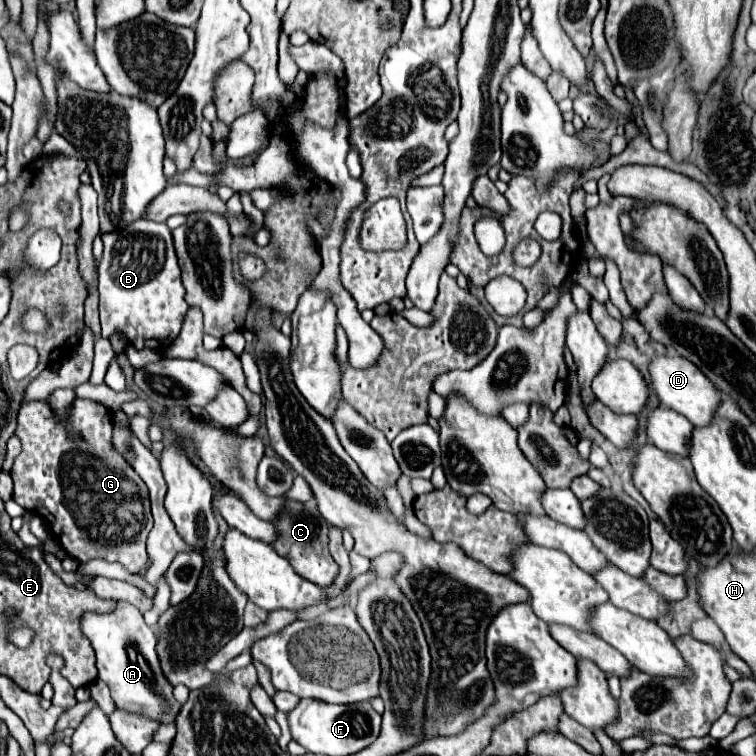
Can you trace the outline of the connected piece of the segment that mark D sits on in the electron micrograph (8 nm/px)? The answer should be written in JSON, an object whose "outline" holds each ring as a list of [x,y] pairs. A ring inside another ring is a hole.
{"outline":[[[657,356],[649,364],[651,372],[651,386],[655,394],[659,396],[661,404],[673,408],[675,412],[687,416],[695,426],[707,426],[711,424],[719,404],[721,404],[721,394],[719,388],[691,362],[681,356]]]}

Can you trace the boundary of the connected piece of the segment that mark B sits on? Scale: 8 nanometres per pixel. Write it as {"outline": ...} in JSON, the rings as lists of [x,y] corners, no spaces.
{"outline":[[[137,220],[125,230],[101,234],[101,328],[103,338],[123,334],[137,350],[151,348],[165,352],[179,336],[185,312],[185,288],[181,284],[181,268],[177,264],[173,236],[167,224]]]}

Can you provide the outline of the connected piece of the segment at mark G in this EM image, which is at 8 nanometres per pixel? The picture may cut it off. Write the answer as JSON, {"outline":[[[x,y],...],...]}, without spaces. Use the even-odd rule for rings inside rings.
{"outline":[[[45,400],[23,402],[17,418],[17,432],[21,438],[23,450],[15,458],[11,468],[11,476],[15,482],[13,500],[25,510],[41,516],[57,540],[61,548],[75,560],[87,562],[91,558],[103,558],[107,562],[119,562],[129,572],[139,572],[147,560],[145,540],[149,528],[153,526],[151,508],[149,508],[149,492],[143,480],[129,468],[123,456],[113,452],[111,440],[111,416],[109,410],[95,400],[75,400],[73,410],[67,414],[67,422],[61,422],[59,416],[51,410]],[[71,432],[79,432],[83,440],[69,440]]]}

